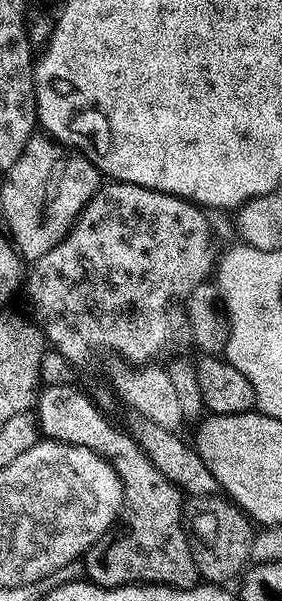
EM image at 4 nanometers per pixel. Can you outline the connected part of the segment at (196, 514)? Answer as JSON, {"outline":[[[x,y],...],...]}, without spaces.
{"outline":[[[188,498],[183,505],[183,526],[200,580],[211,585],[227,585],[235,574],[238,576],[248,566],[251,559],[253,523],[226,498]]]}

